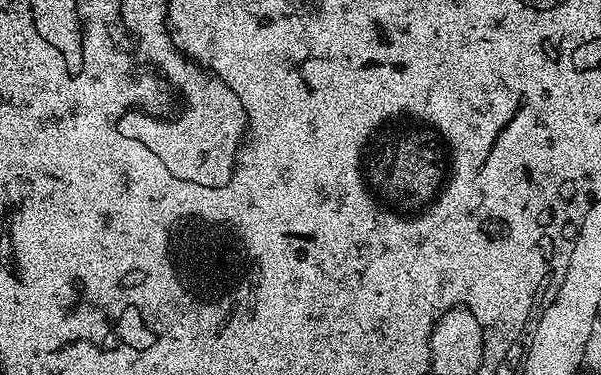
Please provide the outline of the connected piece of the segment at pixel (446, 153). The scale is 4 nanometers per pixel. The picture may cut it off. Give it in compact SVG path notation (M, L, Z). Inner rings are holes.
M401 114L401 118L389 118L373 130L373 162L369 162L369 166L377 170L377 178L389 174L389 182L377 182L381 202L393 206L401 218L417 218L417 214L425 214L425 210L435 208L437 201L449 197L453 182L453 146L449 146L449 138L445 138L437 126Z

